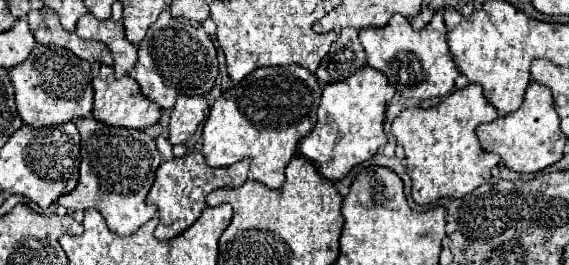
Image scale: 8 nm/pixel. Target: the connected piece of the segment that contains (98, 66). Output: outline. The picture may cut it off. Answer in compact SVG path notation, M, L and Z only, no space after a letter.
M92 63L92 87L94 87L94 119L128 129L146 129L160 119L160 105L140 91L140 85L130 77L124 75L120 79L114 77L114 69L104 63Z

